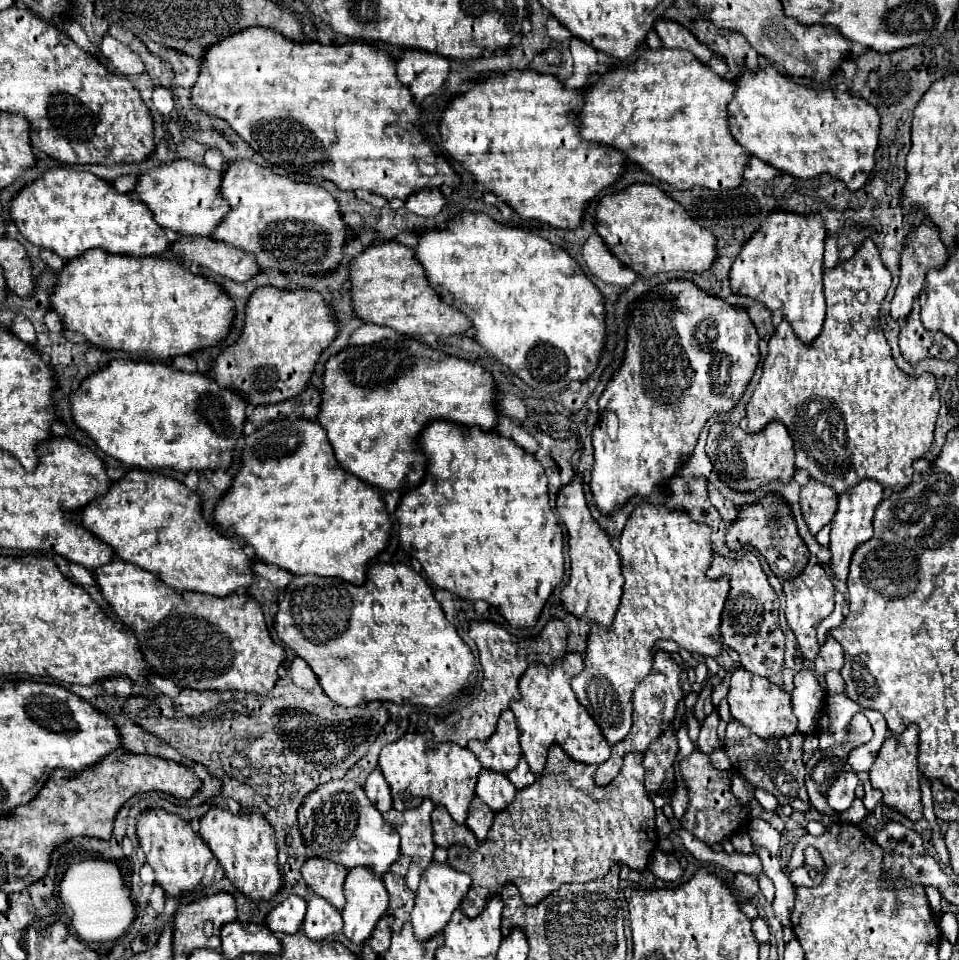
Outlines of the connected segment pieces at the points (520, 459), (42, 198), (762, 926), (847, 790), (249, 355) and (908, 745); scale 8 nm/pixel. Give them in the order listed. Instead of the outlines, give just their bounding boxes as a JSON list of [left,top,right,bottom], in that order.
[[395,421,565,629],[11,167,171,261],[753,917,769,943],[827,773,859,813],[209,287,339,405],[871,725,923,823]]

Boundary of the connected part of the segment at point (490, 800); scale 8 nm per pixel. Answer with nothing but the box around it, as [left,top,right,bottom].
[477,771,517,813]

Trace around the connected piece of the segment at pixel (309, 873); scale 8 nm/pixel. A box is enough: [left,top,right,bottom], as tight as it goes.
[301,857,347,911]

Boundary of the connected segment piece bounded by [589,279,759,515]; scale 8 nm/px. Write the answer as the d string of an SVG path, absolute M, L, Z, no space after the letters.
M671 279L665 285L653 287L649 293L645 293L633 309L631 321L629 321L629 337L627 337L627 351L625 351L625 361L619 367L619 371L613 375L613 379L607 383L603 395L599 397L599 421L593 429L593 447L595 447L595 465L591 473L591 493L593 493L593 503L603 515L611 515L613 511L619 511L631 497L635 495L649 495L657 485L669 481L671 477L677 475L679 467L693 455L693 449L697 445L697 439L701 435L703 425L717 413L729 413L737 405L737 401L743 397L759 361L759 337L757 331L749 319L749 315L743 309L731 307L723 303L719 297L711 297L703 293L701 289L695 289L689 281L675 281Z

